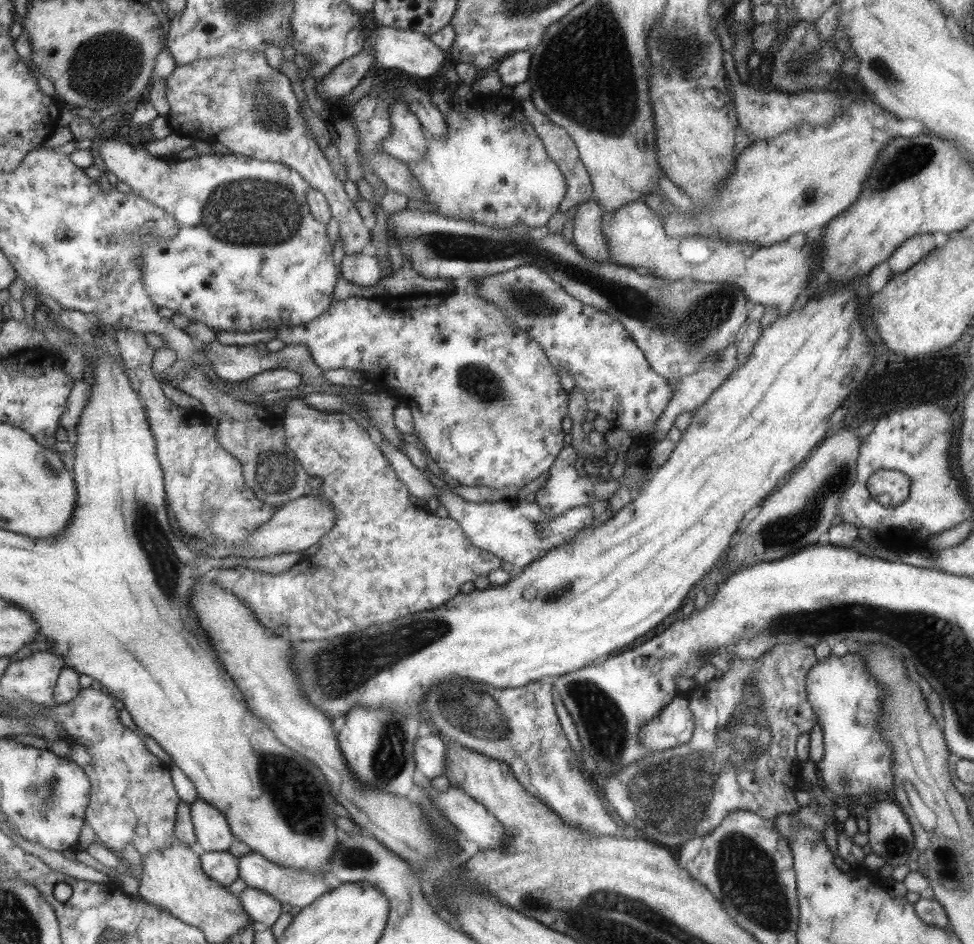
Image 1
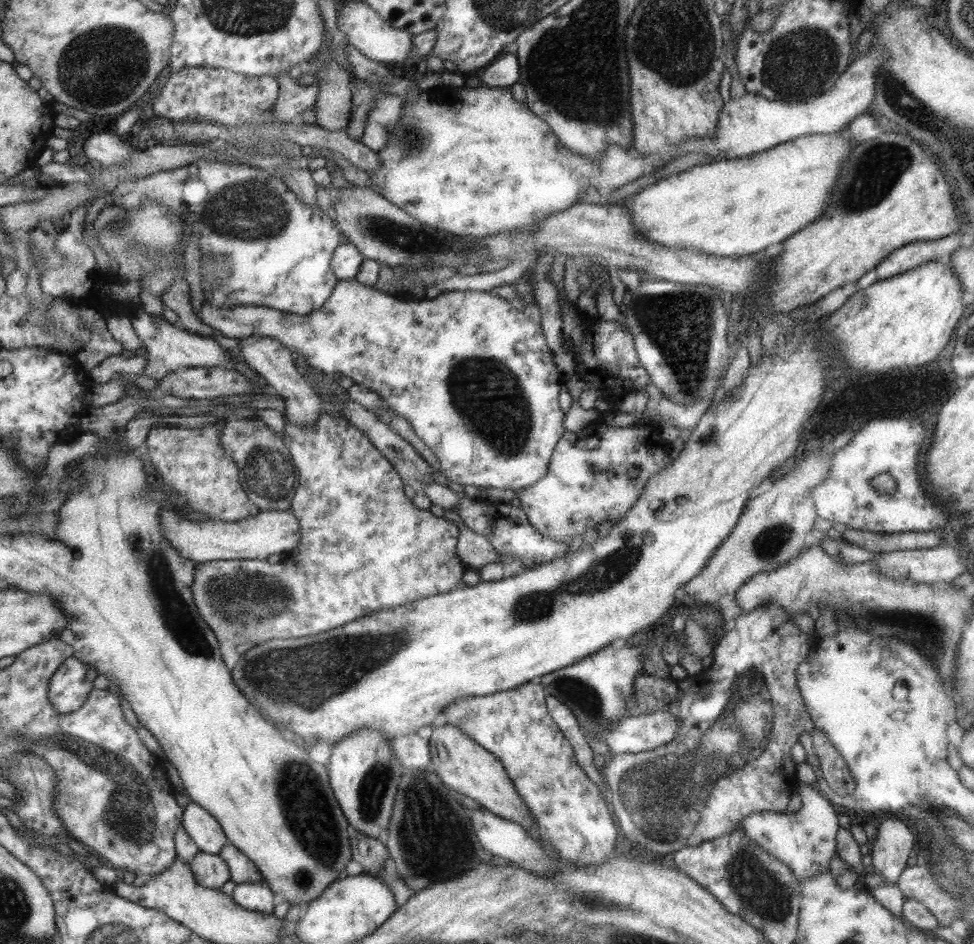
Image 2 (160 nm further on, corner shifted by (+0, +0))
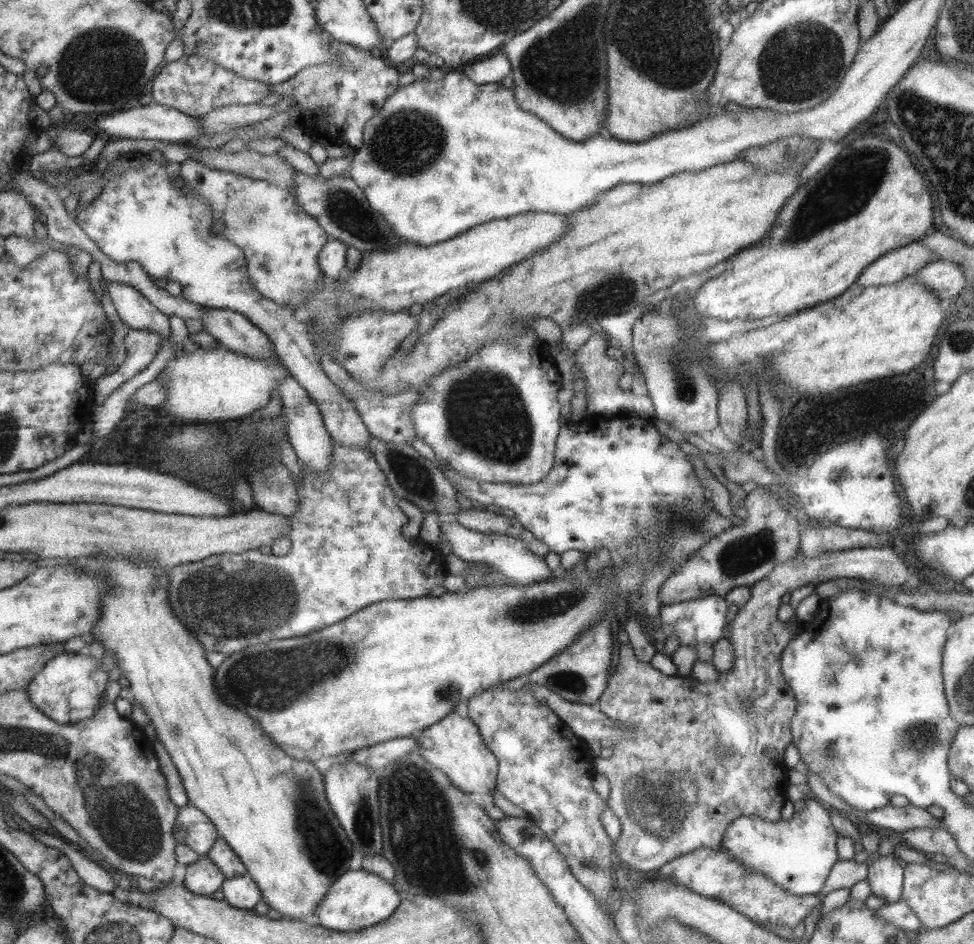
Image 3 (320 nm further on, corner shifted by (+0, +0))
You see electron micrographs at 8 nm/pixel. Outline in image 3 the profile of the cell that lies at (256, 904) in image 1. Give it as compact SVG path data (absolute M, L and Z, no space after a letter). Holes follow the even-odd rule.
M247 873L225 879L221 884L221 892L223 901L241 909L252 909L260 898L260 890Z

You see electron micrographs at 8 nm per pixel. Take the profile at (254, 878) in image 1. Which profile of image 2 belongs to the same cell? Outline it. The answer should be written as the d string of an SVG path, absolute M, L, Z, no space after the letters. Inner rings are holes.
M232 844L223 845L219 849L218 855L225 861L229 869L230 880L233 883L263 883L261 874L255 868L255 865Z

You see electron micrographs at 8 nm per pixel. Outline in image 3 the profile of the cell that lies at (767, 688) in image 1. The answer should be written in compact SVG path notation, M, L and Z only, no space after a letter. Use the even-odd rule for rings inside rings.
M852 548L845 549L842 551L834 551L820 554L813 558L804 557L803 560L797 561L797 558L788 558L785 562L780 562L775 565L764 577L756 580L752 585L749 585L750 589L749 598L745 603L739 605L739 610L735 614L735 618L731 620L729 635L726 636L725 644L732 649L733 652L733 663L732 667L728 672L719 673L717 672L717 679L713 681L707 681L705 683L698 683L691 680L684 680L681 677L676 676L665 676L661 674L651 666L649 663L639 662L635 655L632 653L632 648L627 646L621 646L619 648L619 657L617 658L617 666L614 669L613 675L609 680L605 690L600 694L597 705L600 711L609 718L616 722L623 724L627 730L629 738L625 740L619 740L615 746L612 746L613 752L611 756L607 758L594 757L592 761L592 770L599 774L604 774L610 784L610 793L606 800L606 806L611 809L611 812L617 816L620 822L620 835L614 840L612 845L612 856L615 865L619 862L627 864L632 872L637 874L654 874L655 871L663 866L666 862L673 860L681 856L681 854L687 854L693 852L699 848L710 848L711 850L717 850L721 844L723 833L727 828L727 825L734 819L740 816L749 816L763 818L767 822L777 822L781 817L779 810L783 805L784 801L787 800L786 794L790 793L791 787L786 782L787 767L783 763L783 752L785 748L791 744L791 730L789 730L789 721L791 720L794 713L795 699L793 691L783 679L781 673L781 665L779 660L781 651L784 650L785 646L797 638L797 629L794 624L783 623L777 620L777 607L780 602L778 599L782 594L790 593L791 591L801 587L807 586L808 584L822 583L830 581L835 578L847 577L855 579L869 579L889 585L891 587L905 584L906 582L913 582L915 578L928 578L926 569L919 568L917 563L914 564L915 568L919 570L919 574L913 574L913 567L909 564L909 561L903 557L904 551L892 550L891 548Z

